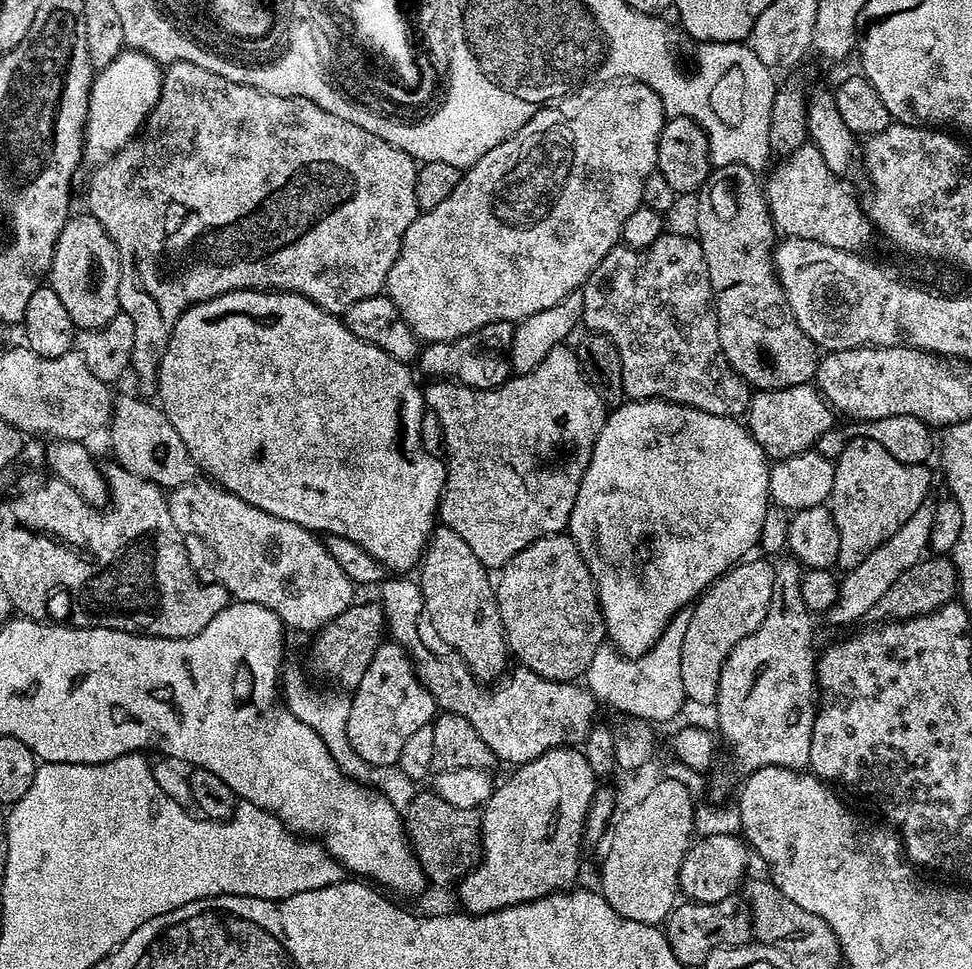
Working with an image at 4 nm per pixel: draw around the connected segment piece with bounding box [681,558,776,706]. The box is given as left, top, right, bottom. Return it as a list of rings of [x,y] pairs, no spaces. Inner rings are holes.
[[[745,559],[729,568],[704,591],[704,595],[695,601],[691,609],[692,616],[683,639],[681,654],[682,688],[691,702],[715,705],[726,658],[734,646],[754,634],[754,630],[758,630],[766,618],[776,569],[767,559],[752,559]]]

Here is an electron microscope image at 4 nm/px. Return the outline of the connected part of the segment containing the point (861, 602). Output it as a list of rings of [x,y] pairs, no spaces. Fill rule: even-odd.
[[[935,503],[920,504],[918,510],[914,510],[914,514],[910,514],[910,518],[906,518],[906,522],[902,522],[902,526],[898,526],[898,530],[890,534],[886,542],[882,542],[882,546],[870,550],[870,554],[866,554],[866,558],[862,558],[858,566],[849,568],[843,573],[844,576],[840,580],[840,593],[834,606],[830,606],[826,620],[832,624],[852,624],[860,619],[863,621],[868,612],[874,610],[874,602],[878,602],[878,598],[882,598],[882,594],[890,590],[890,585],[901,574],[906,574],[910,566],[925,559],[929,551],[930,526],[934,526],[935,509]]]

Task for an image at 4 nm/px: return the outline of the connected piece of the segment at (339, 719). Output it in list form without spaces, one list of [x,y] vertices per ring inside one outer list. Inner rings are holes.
[[[285,667],[283,669],[282,688],[286,693],[286,707],[299,720],[306,722],[306,726],[310,726],[310,730],[314,730],[322,738],[322,742],[326,742],[326,746],[330,750],[334,762],[338,762],[341,772],[357,782],[367,781],[370,766],[365,760],[358,758],[358,754],[354,750],[354,746],[350,746],[350,738],[346,734],[346,726],[350,718],[350,706],[352,705],[351,699],[336,690],[332,691],[333,693],[328,693],[311,688],[304,681],[303,674],[296,668]]]

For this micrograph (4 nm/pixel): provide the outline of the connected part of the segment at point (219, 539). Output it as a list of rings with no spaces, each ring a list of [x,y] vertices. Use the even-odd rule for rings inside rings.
[[[197,478],[186,486],[171,489],[168,496],[170,515],[174,518],[174,526],[178,526],[185,537],[197,536],[212,551],[216,559],[215,579],[224,585],[229,597],[258,602],[258,606],[274,610],[274,614],[278,614],[280,621],[289,629],[297,628],[309,634],[325,628],[354,603],[352,580],[346,578],[346,570],[330,558],[328,547],[317,533],[286,518],[274,518],[274,514],[266,514],[266,510],[258,510],[219,484],[203,479]]]

